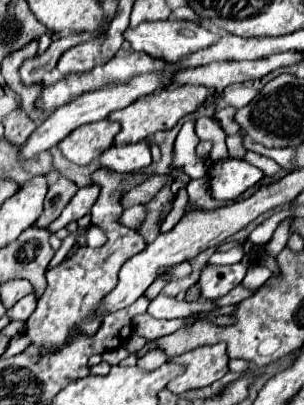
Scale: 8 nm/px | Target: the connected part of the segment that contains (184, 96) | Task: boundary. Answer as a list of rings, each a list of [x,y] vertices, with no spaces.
[[[181,85],[181,87],[169,87],[163,89],[161,93],[155,95],[145,95],[143,99],[137,99],[125,109],[113,111],[109,117],[121,125],[121,131],[115,137],[115,145],[125,145],[125,143],[137,143],[147,137],[151,137],[155,131],[161,129],[171,129],[183,115],[195,113],[197,107],[207,99],[209,89],[203,85]]]

